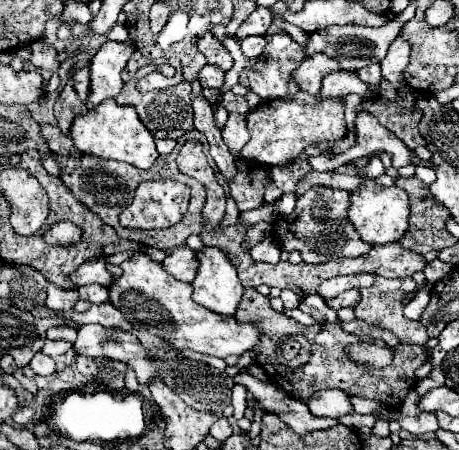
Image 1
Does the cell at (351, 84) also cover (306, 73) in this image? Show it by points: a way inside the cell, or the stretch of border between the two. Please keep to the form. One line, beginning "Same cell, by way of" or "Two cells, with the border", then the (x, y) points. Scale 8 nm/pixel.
Two cells, with the border (320, 97), (321, 84), (323, 78), (325, 78), (325, 76), (329, 74), (329, 72), (339, 71), (342, 69)

